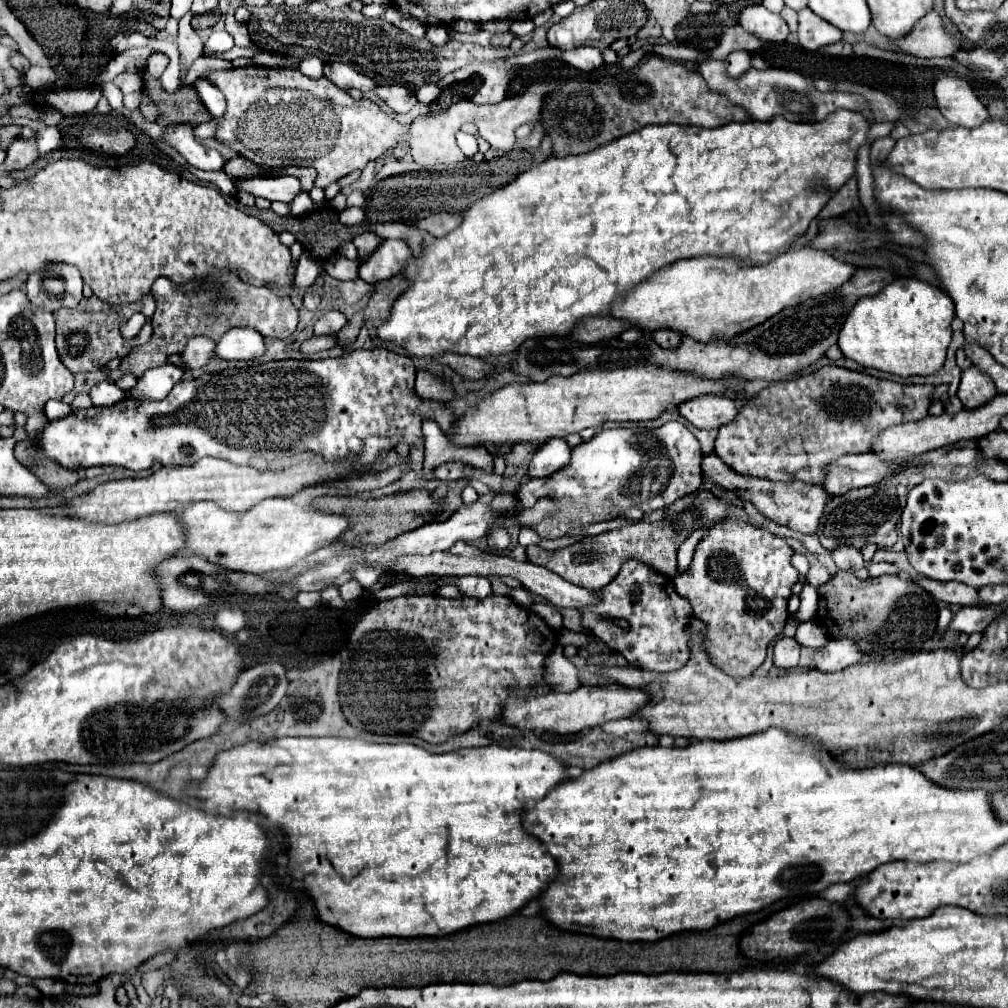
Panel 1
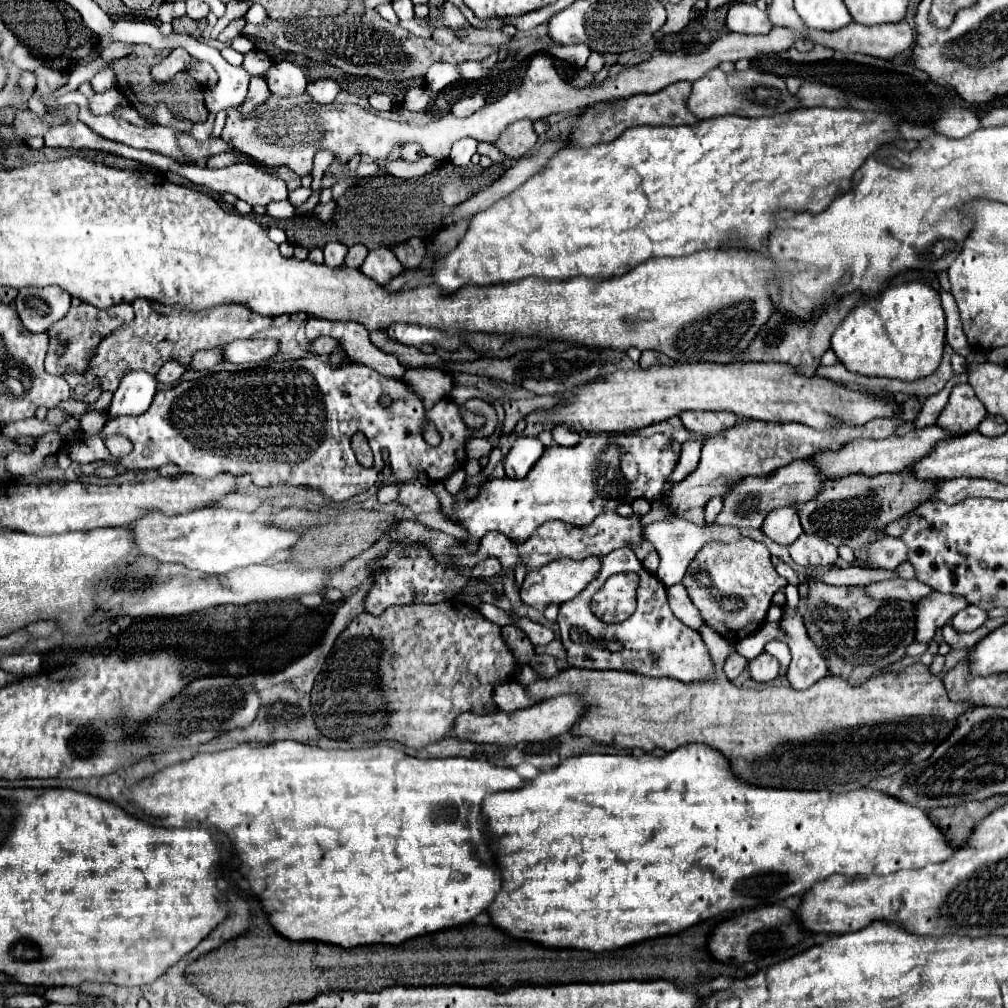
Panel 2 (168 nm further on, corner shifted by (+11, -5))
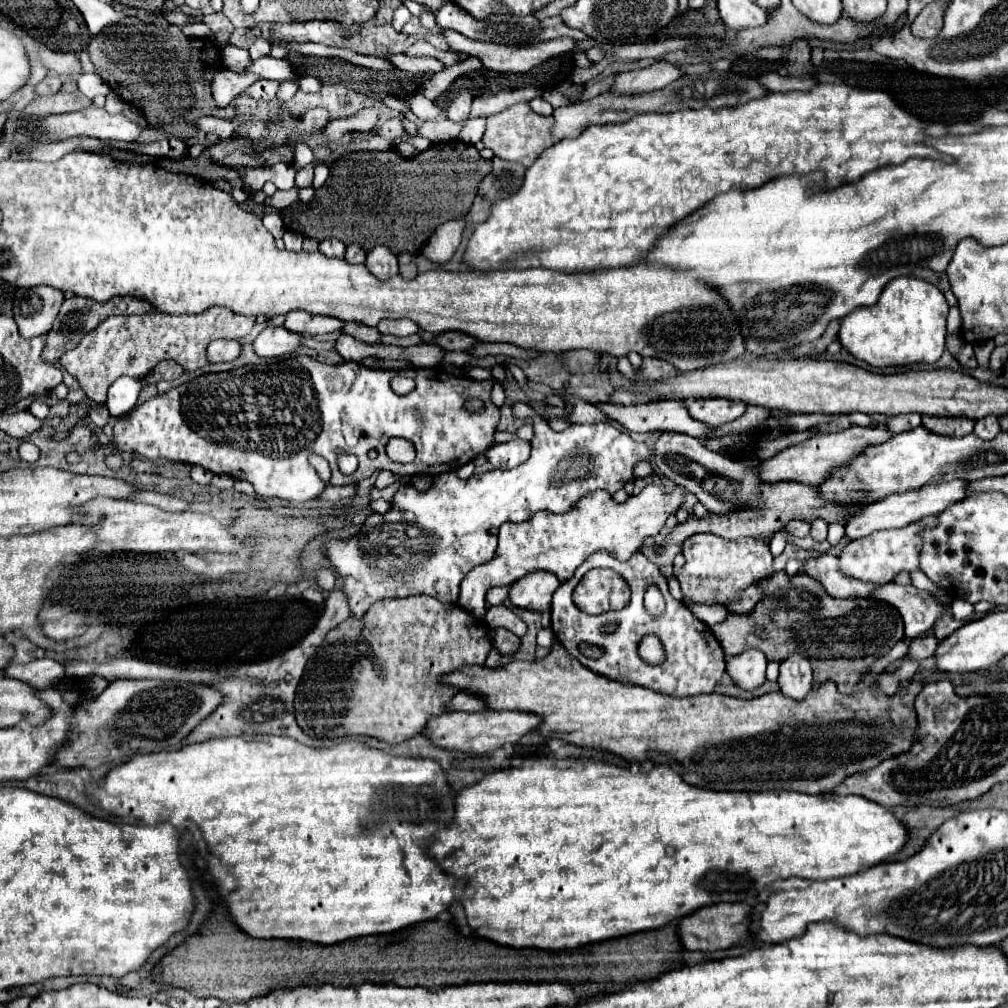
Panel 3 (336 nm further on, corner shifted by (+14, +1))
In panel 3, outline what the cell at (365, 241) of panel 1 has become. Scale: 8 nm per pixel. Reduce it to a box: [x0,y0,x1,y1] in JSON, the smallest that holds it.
[345,245,365,265]

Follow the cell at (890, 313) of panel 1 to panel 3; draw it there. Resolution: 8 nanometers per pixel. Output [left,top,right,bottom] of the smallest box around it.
[839,277,949,367]

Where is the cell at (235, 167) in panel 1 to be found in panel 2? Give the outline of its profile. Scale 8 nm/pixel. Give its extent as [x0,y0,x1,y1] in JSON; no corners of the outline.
[206,151,244,169]

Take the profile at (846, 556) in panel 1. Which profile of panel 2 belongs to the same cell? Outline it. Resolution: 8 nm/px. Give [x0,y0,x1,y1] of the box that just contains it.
[788,533,838,567]

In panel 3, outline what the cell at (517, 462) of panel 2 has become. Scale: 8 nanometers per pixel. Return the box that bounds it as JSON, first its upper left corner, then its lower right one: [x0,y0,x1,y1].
[485,439,531,469]

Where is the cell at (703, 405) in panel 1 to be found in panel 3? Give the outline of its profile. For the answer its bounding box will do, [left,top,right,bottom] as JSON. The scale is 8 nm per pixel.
[687,397,747,427]

